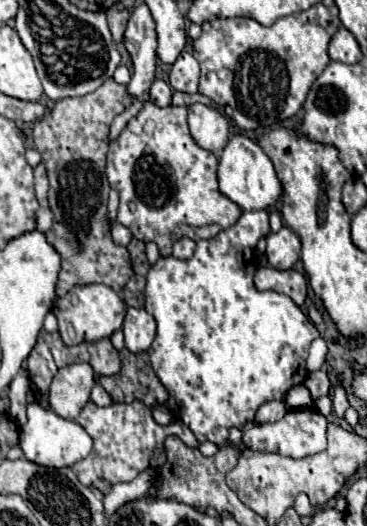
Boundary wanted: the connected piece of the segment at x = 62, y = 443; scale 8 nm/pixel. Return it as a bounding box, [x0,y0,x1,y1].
[20,404,92,468]

